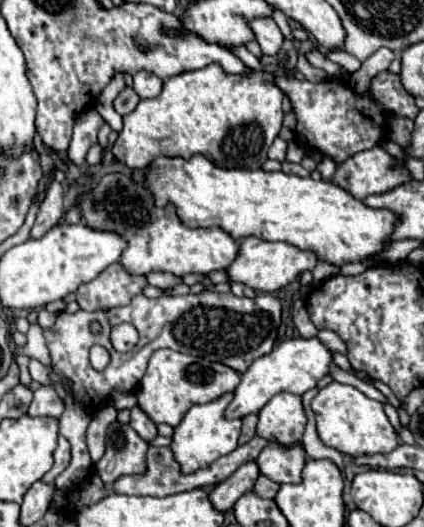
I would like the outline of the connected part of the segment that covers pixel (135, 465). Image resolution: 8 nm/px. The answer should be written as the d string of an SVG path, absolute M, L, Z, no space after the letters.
M110 424L106 454L96 464L104 484L112 484L122 474L146 472L146 448L148 444L128 424Z

